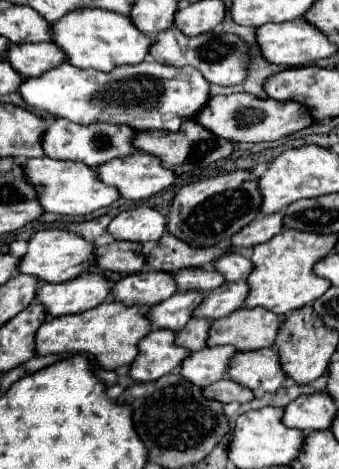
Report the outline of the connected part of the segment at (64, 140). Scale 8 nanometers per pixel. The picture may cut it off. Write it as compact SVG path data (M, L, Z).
M55 119L53 125L47 129L47 133L43 133L41 145L47 157L53 159L67 159L67 161L81 161L89 167L101 165L109 159L115 157L125 157L129 155L133 149L131 139L133 139L135 131L129 129L127 125L113 125L113 123L93 123L93 125L77 125L65 119Z

